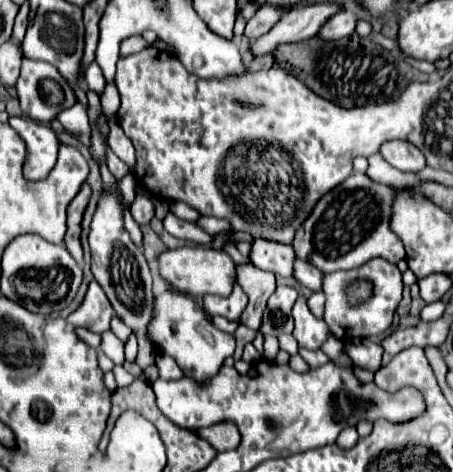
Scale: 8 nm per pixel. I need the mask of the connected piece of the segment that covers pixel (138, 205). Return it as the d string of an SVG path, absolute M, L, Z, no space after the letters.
M137 195L137 197L135 197L135 201L131 203L129 211L131 211L133 219L135 219L139 225L147 225L147 223L153 219L153 215L155 215L155 209L153 209L151 199L149 199L149 197L143 197L143 195Z

